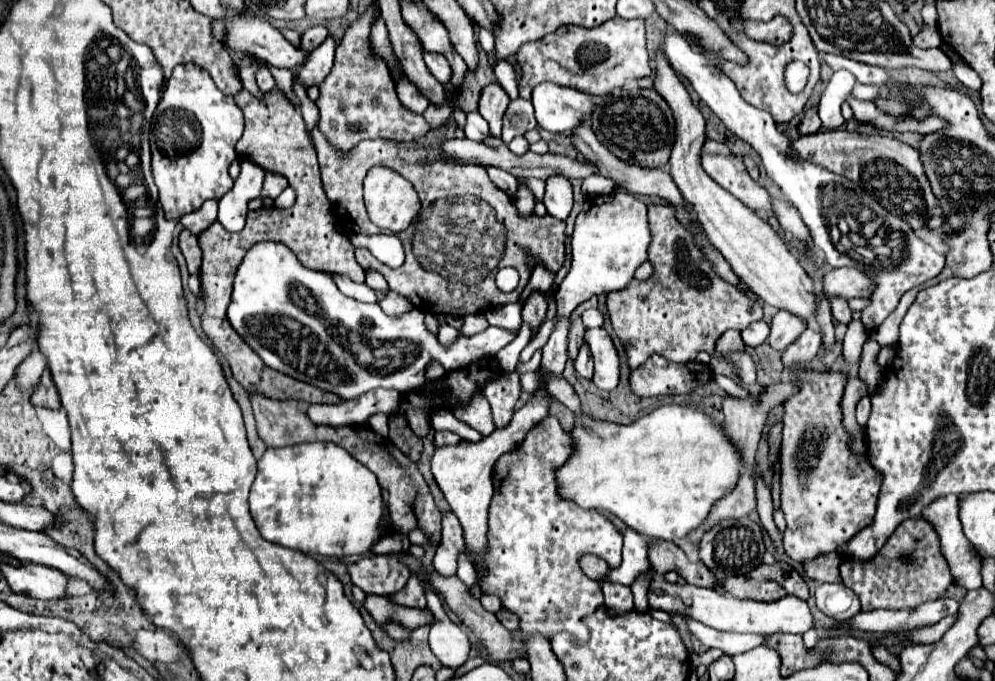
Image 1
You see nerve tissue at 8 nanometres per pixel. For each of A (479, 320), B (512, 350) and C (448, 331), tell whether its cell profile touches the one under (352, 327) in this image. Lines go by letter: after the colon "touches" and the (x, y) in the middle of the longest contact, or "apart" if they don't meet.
A: touches (475, 333)
B: touches (505, 346)
C: touches (443, 343)

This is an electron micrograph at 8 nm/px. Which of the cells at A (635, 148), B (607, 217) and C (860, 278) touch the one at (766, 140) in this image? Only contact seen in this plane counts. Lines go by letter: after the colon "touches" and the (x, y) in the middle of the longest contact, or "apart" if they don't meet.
A: apart
B: apart
C: touches (843, 266)

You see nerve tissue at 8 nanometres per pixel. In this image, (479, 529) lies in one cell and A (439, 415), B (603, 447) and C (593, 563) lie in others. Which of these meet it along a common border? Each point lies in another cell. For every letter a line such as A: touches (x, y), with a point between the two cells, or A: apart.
A: touches (472, 441)
B: touches (545, 388)
C: apart

